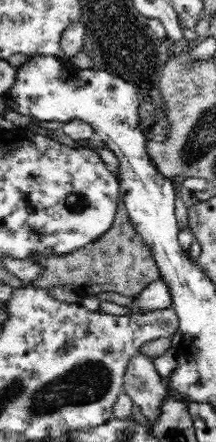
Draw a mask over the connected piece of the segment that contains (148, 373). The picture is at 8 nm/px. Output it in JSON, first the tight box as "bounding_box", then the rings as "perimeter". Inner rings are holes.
{"bounding_box":[122,352,168,426],"perimeter":[[[140,352],[135,353],[128,362],[122,388],[153,426],[159,420],[160,408],[168,396],[153,359]]]}

